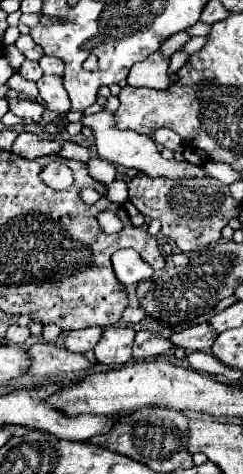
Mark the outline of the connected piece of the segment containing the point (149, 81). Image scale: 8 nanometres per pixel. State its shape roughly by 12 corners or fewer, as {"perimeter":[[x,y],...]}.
{"perimeter":[[149,55],[135,63],[127,85],[169,89],[169,57]]}

